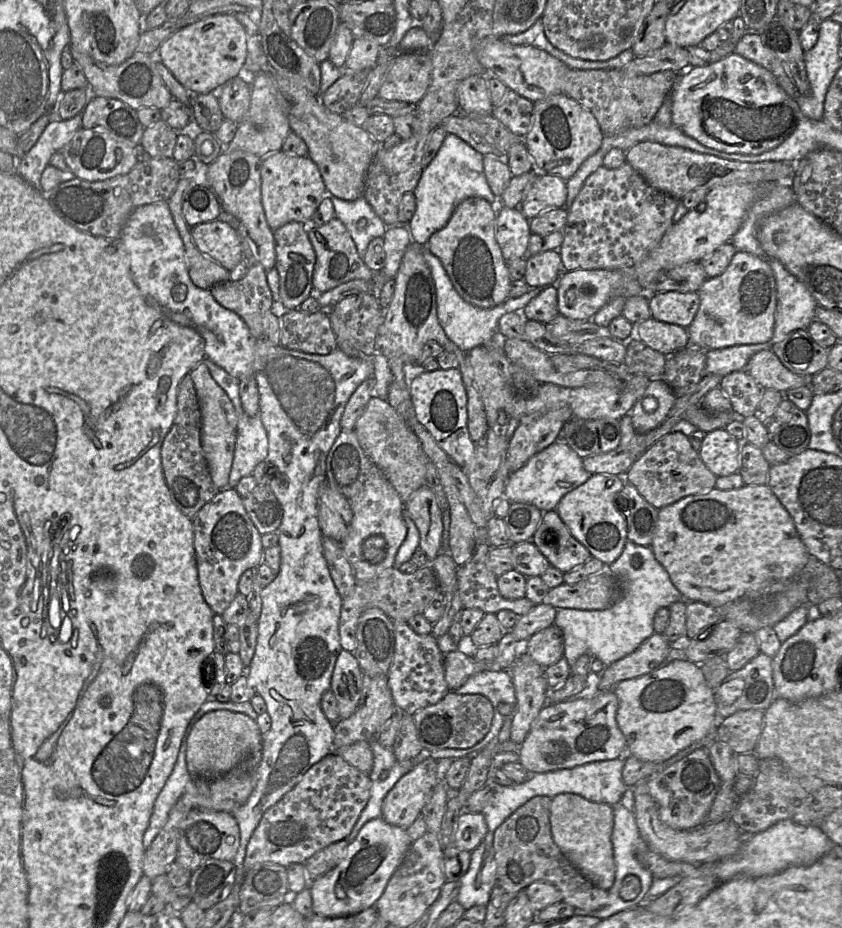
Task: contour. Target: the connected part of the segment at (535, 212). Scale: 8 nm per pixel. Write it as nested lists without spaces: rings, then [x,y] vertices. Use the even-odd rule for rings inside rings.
[[[538,173],[519,209],[529,220],[552,208],[563,208],[567,201],[567,182],[555,175]]]

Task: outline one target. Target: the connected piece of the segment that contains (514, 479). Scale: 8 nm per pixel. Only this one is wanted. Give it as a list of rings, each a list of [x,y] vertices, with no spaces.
[[[556,441],[531,457],[527,463],[509,476],[504,496],[512,502],[531,504],[543,513],[555,510],[559,501],[569,492],[584,484],[592,475],[583,467],[583,459],[563,441]]]

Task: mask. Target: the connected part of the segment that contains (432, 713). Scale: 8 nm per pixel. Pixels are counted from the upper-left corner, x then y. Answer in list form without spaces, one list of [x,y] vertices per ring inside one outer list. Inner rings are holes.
[[[449,691],[439,702],[427,706],[414,717],[418,738],[424,752],[440,749],[466,749],[480,742],[491,728],[493,706],[482,694],[460,695]]]

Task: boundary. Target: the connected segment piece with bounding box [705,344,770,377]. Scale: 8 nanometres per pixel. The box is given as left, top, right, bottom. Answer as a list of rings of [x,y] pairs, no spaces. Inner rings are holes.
[[[769,344],[736,345],[706,352],[706,374],[724,377],[744,370],[749,360],[759,351],[770,348]]]

